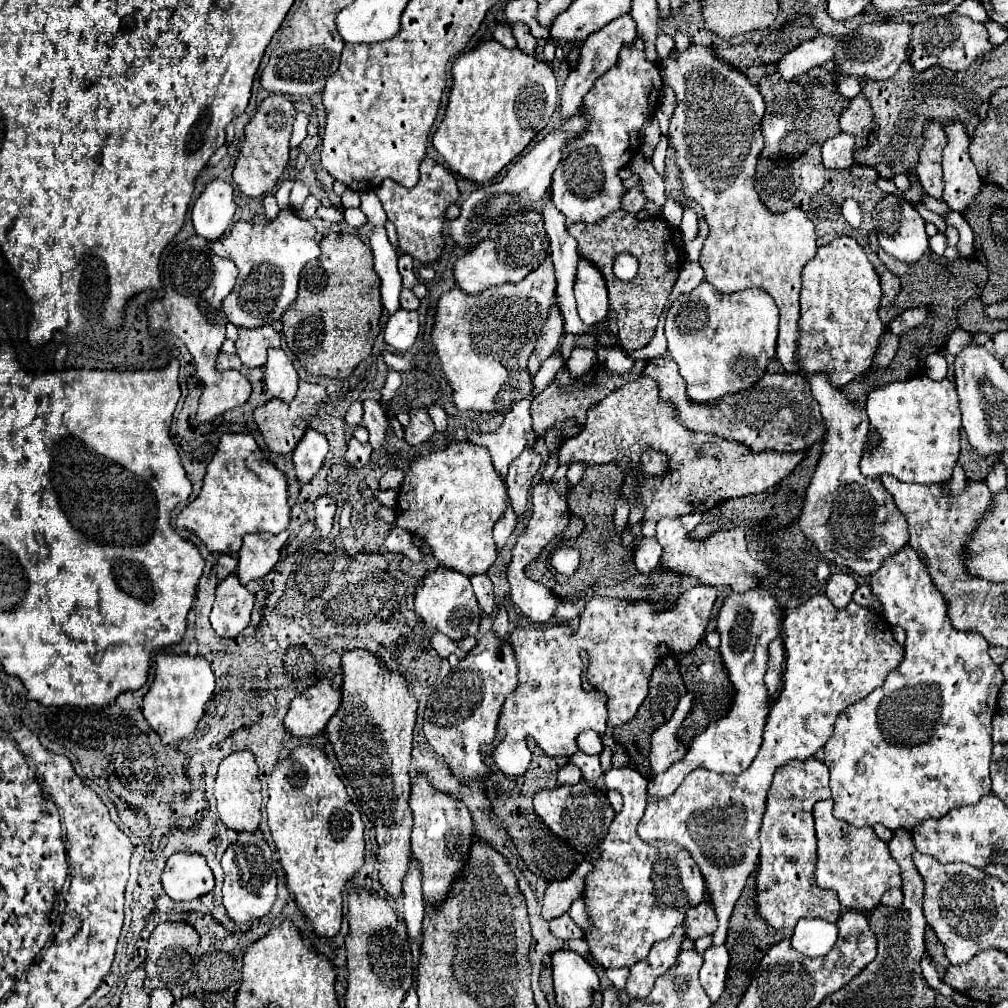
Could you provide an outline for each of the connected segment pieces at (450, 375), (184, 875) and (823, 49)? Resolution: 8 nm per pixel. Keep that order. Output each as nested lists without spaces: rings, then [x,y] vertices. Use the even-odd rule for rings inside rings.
[[[547,259],[521,283],[491,287],[479,295],[467,295],[455,287],[441,297],[431,339],[441,359],[441,369],[445,371],[449,385],[453,387],[453,401],[459,409],[507,413],[513,407],[513,403],[525,399],[531,393],[533,377],[527,373],[527,359],[533,351],[533,341],[539,337],[541,327],[547,321],[547,311],[553,305],[553,295],[555,295],[555,273],[551,259]]]
[[[173,853],[161,875],[165,893],[175,901],[191,901],[215,887],[213,871],[199,853]]]
[[[819,35],[811,41],[803,41],[799,47],[781,57],[779,63],[775,65],[775,71],[785,81],[791,81],[793,77],[809,71],[811,67],[825,65],[829,59],[833,59],[833,53],[835,53],[835,39],[829,35]]]

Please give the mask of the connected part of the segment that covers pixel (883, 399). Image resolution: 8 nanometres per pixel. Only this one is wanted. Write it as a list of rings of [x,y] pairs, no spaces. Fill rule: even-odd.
[[[915,377],[873,389],[867,395],[867,415],[871,421],[871,435],[879,443],[861,459],[861,473],[865,477],[877,479],[887,473],[899,481],[921,485],[935,485],[951,479],[953,465],[959,459],[961,431],[959,397],[953,381]]]

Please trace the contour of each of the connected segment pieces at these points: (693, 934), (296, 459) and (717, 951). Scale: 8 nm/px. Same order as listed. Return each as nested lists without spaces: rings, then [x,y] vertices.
[[[703,901],[695,909],[689,909],[685,923],[687,923],[687,937],[693,941],[703,935],[713,935],[717,929],[717,917],[713,905],[709,901],[707,903]]]
[[[309,427],[293,451],[293,463],[295,463],[297,479],[301,481],[301,485],[313,479],[325,455],[327,455],[327,439],[319,431]]]
[[[725,945],[709,947],[703,953],[703,967],[699,971],[699,977],[701,977],[701,985],[705,987],[705,993],[713,1003],[721,997],[725,989],[727,969],[729,969],[729,953]]]

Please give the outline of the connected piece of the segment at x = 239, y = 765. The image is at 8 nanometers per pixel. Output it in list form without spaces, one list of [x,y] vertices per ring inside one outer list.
[[[237,751],[221,761],[215,781],[215,799],[219,817],[229,829],[249,833],[257,831],[261,821],[261,781],[259,781],[259,767],[251,751]]]

